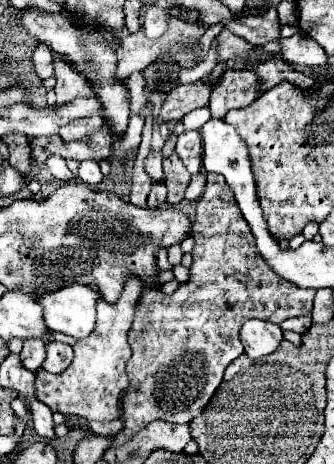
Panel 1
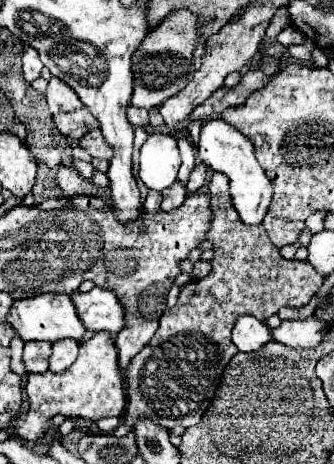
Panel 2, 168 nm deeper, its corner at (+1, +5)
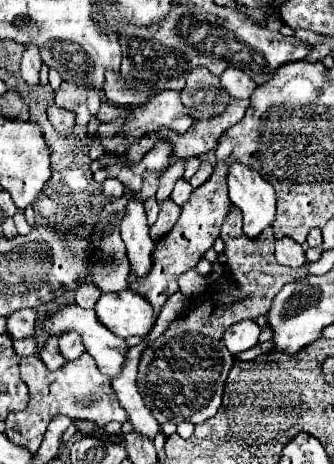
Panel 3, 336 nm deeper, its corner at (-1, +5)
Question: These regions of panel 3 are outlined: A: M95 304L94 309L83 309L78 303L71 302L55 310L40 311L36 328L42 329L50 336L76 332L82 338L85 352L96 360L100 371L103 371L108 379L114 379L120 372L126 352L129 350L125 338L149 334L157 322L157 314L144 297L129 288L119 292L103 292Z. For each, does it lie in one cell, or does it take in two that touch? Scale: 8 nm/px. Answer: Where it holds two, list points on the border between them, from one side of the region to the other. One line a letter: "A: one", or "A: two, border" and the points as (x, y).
A: two, border (94, 309), (95, 316), (107, 328), (117, 336), (124, 338)

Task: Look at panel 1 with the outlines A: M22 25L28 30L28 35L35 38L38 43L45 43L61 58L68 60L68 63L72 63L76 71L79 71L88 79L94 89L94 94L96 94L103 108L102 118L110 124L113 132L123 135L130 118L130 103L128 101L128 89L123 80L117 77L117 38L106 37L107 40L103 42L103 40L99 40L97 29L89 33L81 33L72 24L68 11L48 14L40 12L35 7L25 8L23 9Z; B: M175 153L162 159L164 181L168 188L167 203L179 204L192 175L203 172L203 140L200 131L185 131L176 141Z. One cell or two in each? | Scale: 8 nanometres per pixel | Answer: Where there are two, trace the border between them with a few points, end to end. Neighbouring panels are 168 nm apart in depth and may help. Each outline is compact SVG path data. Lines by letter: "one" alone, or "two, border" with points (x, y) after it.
A: one
B: two, border (175, 152), (184, 167), (192, 174)

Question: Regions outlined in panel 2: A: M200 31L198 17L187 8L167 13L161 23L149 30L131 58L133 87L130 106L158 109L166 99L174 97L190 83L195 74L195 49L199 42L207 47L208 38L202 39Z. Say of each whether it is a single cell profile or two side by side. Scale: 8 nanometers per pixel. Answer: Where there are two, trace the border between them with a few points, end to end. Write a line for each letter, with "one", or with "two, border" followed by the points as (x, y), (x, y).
A: one

